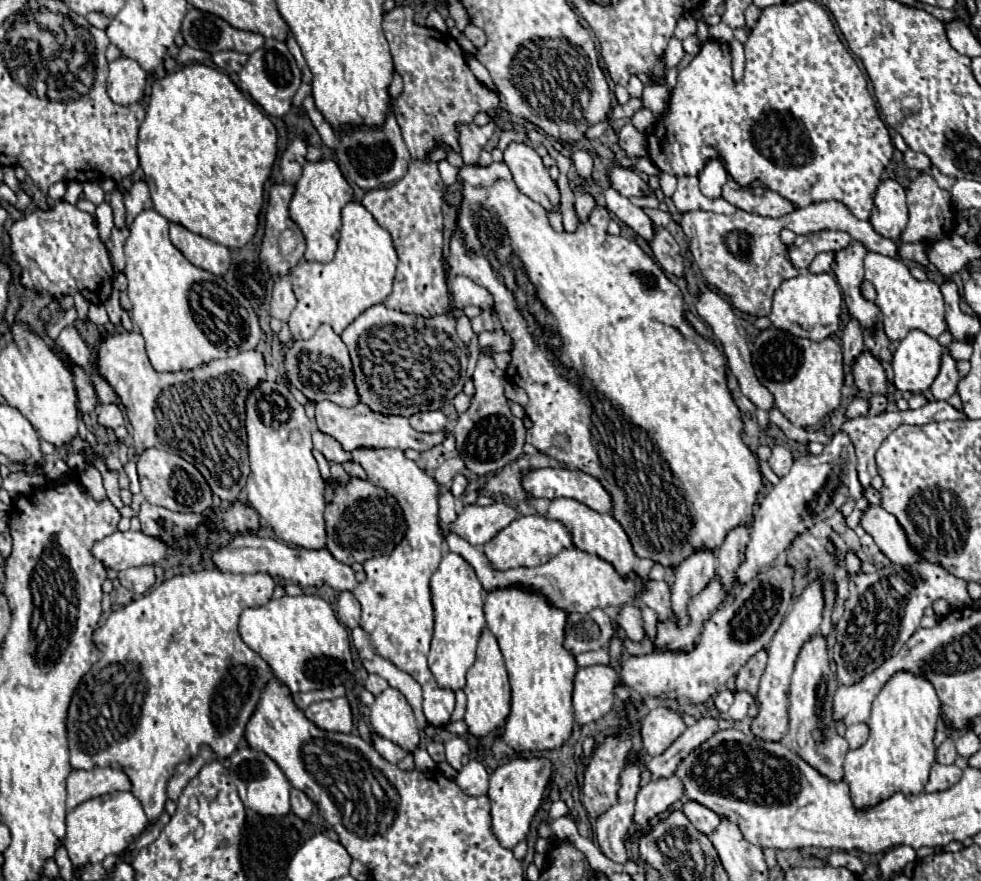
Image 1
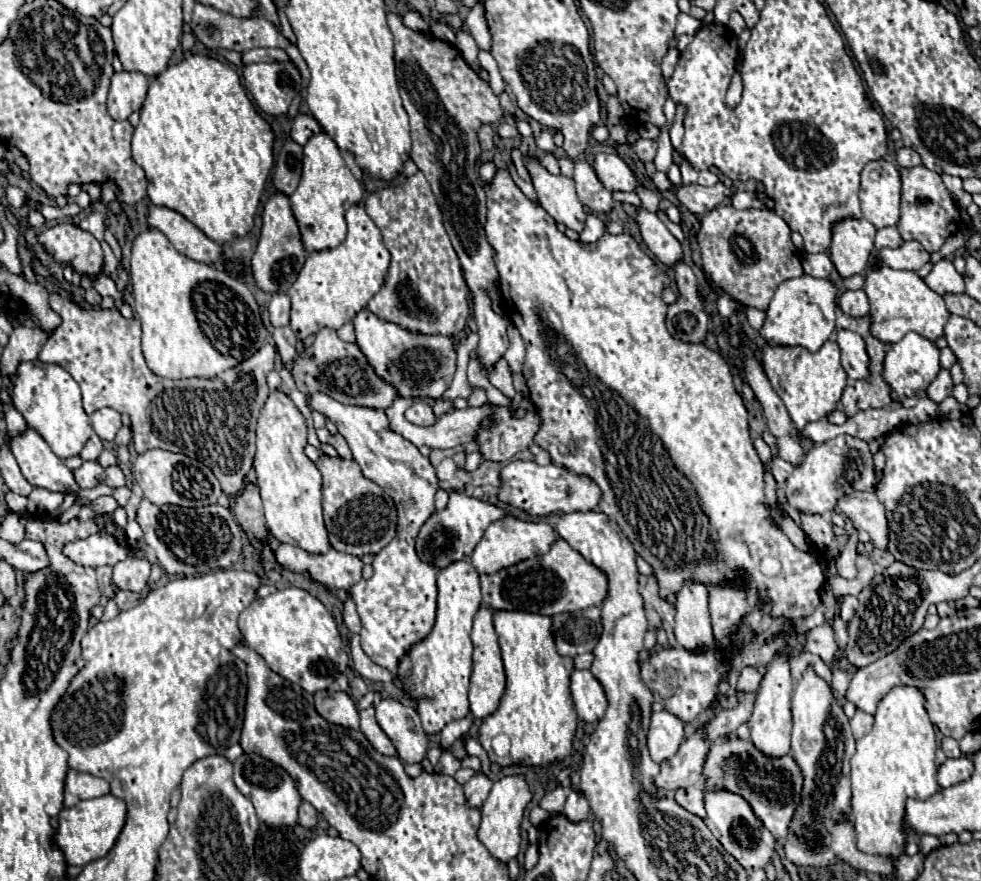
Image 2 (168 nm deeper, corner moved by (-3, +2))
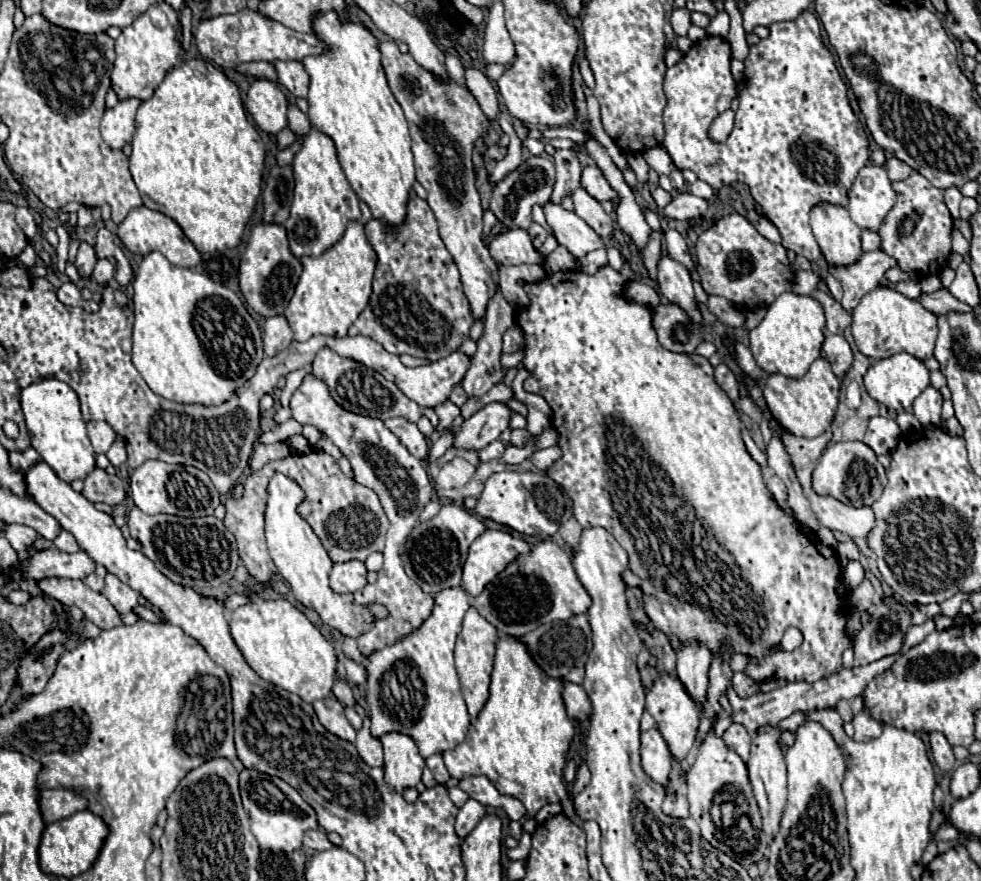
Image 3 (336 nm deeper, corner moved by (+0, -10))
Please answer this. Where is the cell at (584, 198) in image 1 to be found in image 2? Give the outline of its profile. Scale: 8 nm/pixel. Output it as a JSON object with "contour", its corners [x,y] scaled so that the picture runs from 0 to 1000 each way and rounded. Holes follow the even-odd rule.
{"contour":[[[601,241],[601,243],[597,245],[595,261],[591,263],[591,272],[593,272],[593,275],[608,275],[614,266],[616,266],[616,252],[614,252],[614,247],[610,247],[608,243]]]}

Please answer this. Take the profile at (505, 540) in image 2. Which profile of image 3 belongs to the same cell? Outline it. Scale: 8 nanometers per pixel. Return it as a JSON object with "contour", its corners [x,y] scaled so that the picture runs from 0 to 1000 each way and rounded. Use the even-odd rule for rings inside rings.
{"contour":[[[494,602],[480,620],[478,631],[472,642],[472,670],[480,677],[488,677],[490,670],[511,649],[527,629],[539,627],[541,620],[523,611],[511,602]]]}

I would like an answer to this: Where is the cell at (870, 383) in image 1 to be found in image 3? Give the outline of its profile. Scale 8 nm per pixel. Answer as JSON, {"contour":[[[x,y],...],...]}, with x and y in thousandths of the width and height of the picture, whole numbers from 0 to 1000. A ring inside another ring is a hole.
{"contour":[[[843,379],[837,397],[839,397],[839,404],[847,413],[849,425],[853,429],[859,429],[859,425],[865,420],[865,415],[870,411],[870,402],[867,402],[867,395],[865,395],[863,386],[859,381],[853,381],[853,379],[851,381]]]}

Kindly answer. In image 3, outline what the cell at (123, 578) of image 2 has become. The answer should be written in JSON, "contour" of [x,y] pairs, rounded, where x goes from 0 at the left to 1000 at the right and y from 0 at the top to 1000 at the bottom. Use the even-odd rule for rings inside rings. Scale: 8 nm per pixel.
{"contour":[[[109,652],[107,654],[107,667],[105,667],[105,674],[111,679],[111,683],[123,695],[123,697],[131,697],[138,688],[140,688],[140,679],[142,674],[127,665],[119,654],[115,652]]]}

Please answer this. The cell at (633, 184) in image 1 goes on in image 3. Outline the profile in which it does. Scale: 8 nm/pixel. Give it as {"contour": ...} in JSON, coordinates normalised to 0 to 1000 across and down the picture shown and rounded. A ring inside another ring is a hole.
{"contour":[[[609,188],[594,191],[594,195],[592,195],[592,211],[611,229],[629,225],[627,216],[621,211],[621,207],[615,202],[615,198],[613,198],[613,193]]]}

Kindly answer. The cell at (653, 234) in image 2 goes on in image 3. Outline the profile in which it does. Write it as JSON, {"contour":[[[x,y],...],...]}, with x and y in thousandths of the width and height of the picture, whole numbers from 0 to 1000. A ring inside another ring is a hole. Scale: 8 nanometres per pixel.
{"contour":[[[676,288],[672,297],[672,331],[684,345],[690,345],[692,350],[696,350],[700,359],[704,361],[704,365],[713,370],[713,375],[717,377],[717,361],[715,361],[715,354],[713,354],[713,347],[706,334],[704,313],[698,302],[684,295],[680,288]]]}

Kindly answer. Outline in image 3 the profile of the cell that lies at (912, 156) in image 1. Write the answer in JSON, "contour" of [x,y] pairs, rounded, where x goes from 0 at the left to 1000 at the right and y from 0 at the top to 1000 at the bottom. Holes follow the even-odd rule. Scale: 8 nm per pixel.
{"contour":[[[906,179],[902,184],[902,191],[904,191],[904,198],[908,204],[923,204],[929,198],[929,191],[914,179]]]}

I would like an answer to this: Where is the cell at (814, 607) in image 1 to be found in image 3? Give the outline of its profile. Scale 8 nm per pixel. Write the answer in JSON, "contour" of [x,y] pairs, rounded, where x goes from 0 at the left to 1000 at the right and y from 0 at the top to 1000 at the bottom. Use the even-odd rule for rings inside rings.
{"contour":[[[782,824],[774,829],[772,835],[768,838],[766,858],[761,865],[764,885],[766,885],[774,919],[776,919],[776,928],[778,928],[778,944],[782,949],[788,949],[794,944],[794,933],[796,933],[800,910],[802,910],[802,874],[800,874],[800,858],[794,847],[794,838],[796,838],[796,829],[792,824]]]}

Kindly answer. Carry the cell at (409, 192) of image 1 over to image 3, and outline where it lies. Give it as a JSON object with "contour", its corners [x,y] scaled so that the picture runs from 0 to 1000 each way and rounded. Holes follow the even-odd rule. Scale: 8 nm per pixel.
{"contour":[[[427,222],[417,227],[415,250],[409,257],[392,257],[378,250],[372,257],[376,277],[384,288],[380,334],[374,350],[356,372],[356,381],[376,381],[399,402],[419,402],[445,411],[464,400],[484,365],[472,331],[468,306],[454,281],[441,238]]]}

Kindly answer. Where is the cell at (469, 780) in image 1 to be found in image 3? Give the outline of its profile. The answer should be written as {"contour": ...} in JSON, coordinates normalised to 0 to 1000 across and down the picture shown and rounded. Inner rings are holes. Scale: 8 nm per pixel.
{"contour":[[[476,908],[474,910],[474,915],[468,919],[468,924],[466,924],[466,935],[464,935],[464,944],[466,944],[466,949],[470,949],[470,951],[474,951],[486,935],[488,935],[488,931],[494,926],[494,915],[492,913],[488,913],[486,908]]]}

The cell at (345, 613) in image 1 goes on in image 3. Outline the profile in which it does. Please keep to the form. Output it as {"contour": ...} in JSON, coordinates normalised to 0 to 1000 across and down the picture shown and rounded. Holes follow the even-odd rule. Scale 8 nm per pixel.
{"contour":[[[352,724],[348,738],[350,738],[350,742],[352,742],[356,749],[360,749],[360,751],[364,751],[364,754],[370,754],[370,751],[372,751],[370,742],[368,742],[366,736],[364,736],[364,726],[362,726],[362,724]]]}

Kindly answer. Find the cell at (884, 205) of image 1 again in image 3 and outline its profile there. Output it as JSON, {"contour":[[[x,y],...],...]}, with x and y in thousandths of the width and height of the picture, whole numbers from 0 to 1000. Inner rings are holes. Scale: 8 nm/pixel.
{"contour":[[[884,186],[865,213],[865,245],[878,261],[896,261],[912,232],[912,218],[900,188]]]}

